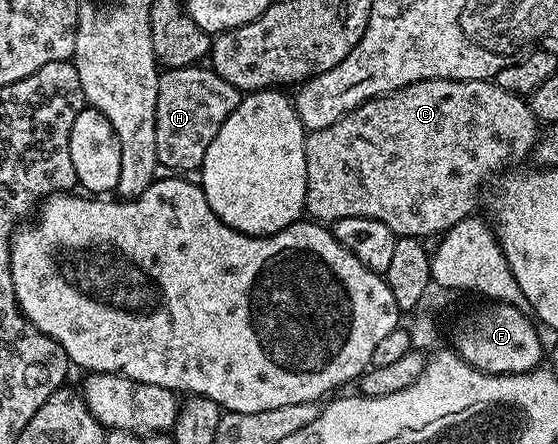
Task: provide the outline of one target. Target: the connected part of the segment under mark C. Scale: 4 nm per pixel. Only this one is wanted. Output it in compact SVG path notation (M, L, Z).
M429 79L405 87L403 91L391 95L381 95L377 99L370 99L355 111L347 112L336 125L328 129L311 131L306 136L306 209L305 214L311 220L323 225L332 225L337 219L344 217L372 217L376 221L384 221L388 229L392 229L395 236L412 235L427 237L426 235L441 236L452 229L457 222L473 216L478 210L478 198L482 195L482 186L493 175L514 167L526 154L535 150L539 142L540 124L534 116L529 102L523 96L513 95L498 87L497 82L484 79Z

